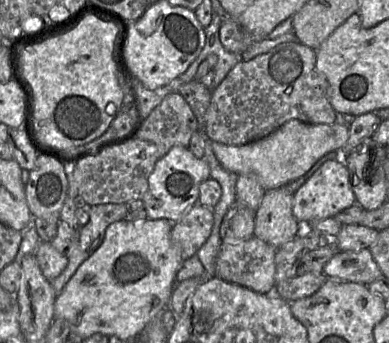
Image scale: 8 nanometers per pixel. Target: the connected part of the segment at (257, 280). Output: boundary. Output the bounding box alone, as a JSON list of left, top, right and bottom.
[215,235,277,293]

